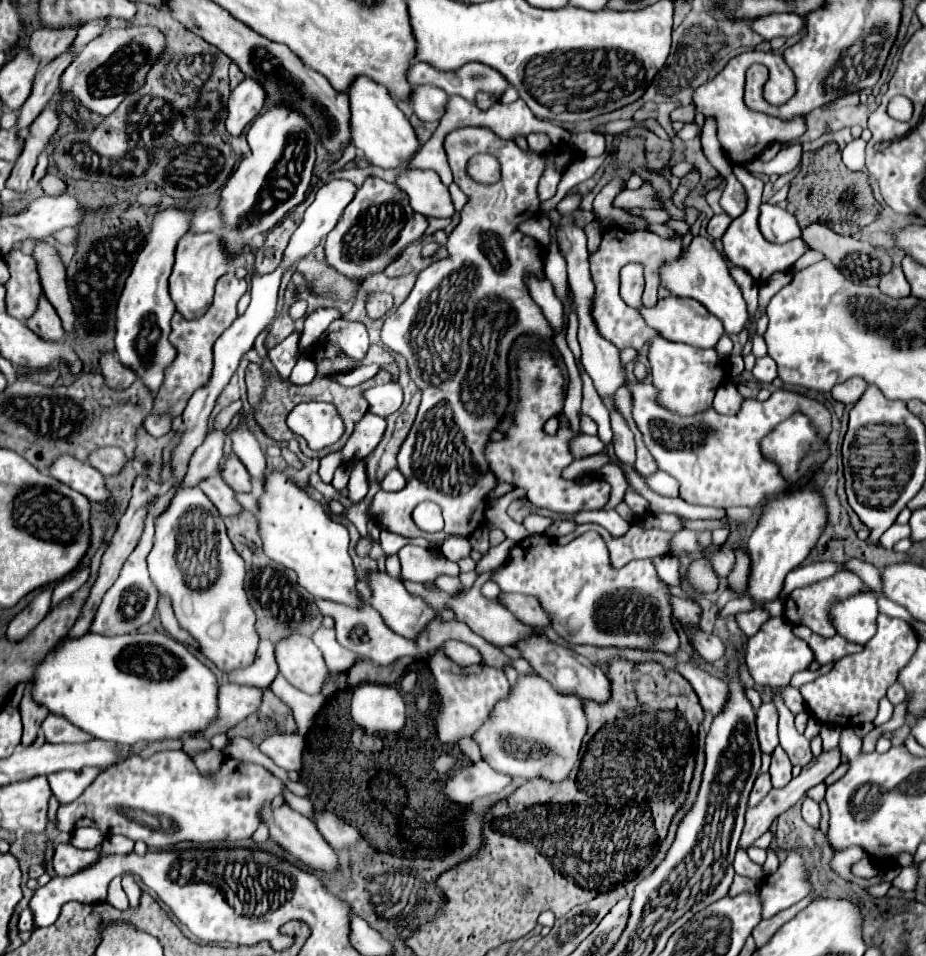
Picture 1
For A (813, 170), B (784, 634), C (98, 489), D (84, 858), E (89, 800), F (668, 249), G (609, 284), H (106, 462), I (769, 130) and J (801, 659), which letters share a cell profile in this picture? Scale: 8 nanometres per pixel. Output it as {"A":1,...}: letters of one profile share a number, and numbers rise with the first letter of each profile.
{"A":1,"B":2,"C":3,"D":4,"E":5,"F":6,"G":6,"H":7,"I":8,"J":2}

